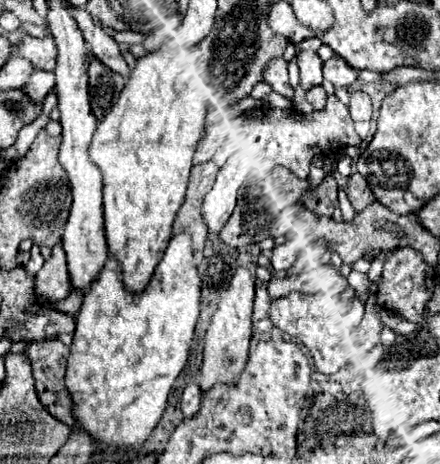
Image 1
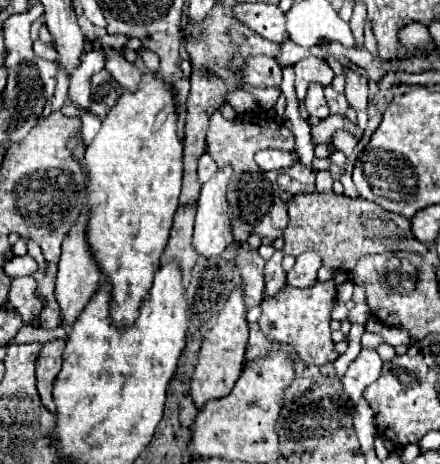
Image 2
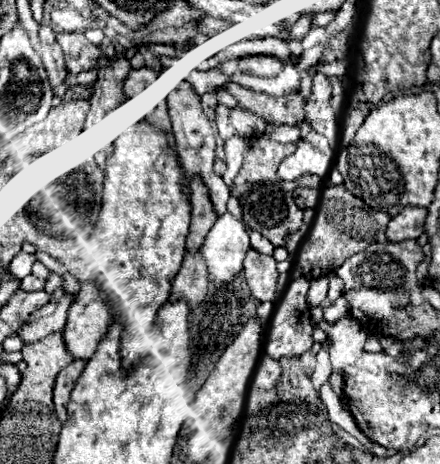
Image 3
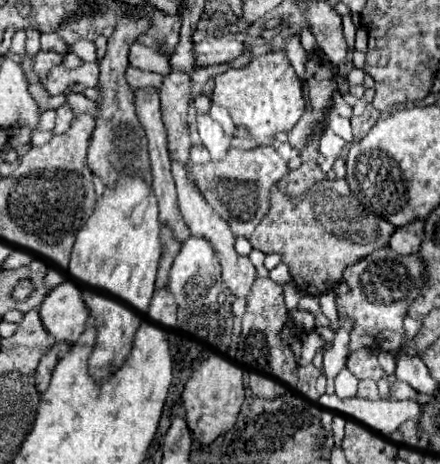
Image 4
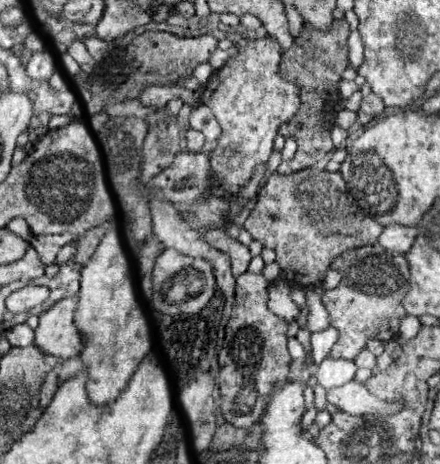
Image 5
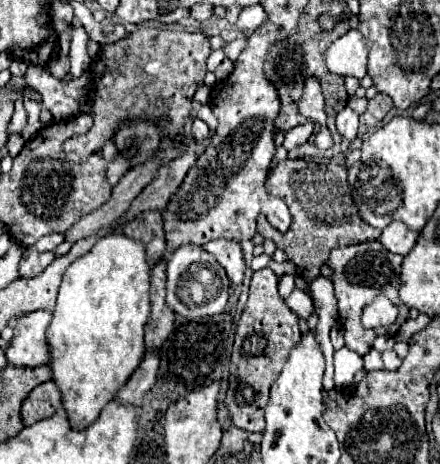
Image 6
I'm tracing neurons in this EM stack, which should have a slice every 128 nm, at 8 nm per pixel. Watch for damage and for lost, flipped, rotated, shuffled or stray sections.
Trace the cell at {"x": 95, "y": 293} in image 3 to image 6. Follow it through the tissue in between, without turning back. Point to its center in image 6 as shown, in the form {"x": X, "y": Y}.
{"x": 28, "y": 348}

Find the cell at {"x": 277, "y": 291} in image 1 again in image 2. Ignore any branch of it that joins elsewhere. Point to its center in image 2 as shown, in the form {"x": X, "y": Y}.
{"x": 305, "y": 275}

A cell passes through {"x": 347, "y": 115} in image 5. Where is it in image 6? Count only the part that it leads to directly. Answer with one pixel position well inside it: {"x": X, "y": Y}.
{"x": 347, "y": 121}

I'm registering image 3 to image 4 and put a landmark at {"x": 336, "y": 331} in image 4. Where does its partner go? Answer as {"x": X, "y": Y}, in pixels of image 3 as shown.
{"x": 327, "y": 317}

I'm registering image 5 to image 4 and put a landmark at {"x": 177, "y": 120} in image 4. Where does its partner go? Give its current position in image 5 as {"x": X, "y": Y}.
{"x": 168, "y": 121}

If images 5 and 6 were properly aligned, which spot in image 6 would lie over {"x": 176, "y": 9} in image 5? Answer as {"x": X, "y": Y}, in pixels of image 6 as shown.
{"x": 183, "y": 6}

